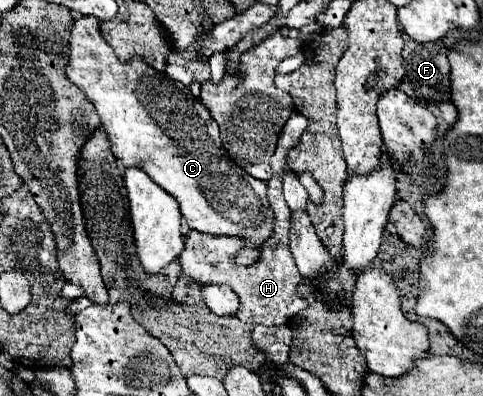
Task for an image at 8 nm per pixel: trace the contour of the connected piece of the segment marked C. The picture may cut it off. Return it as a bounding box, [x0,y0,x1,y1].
[66,17,274,265]

